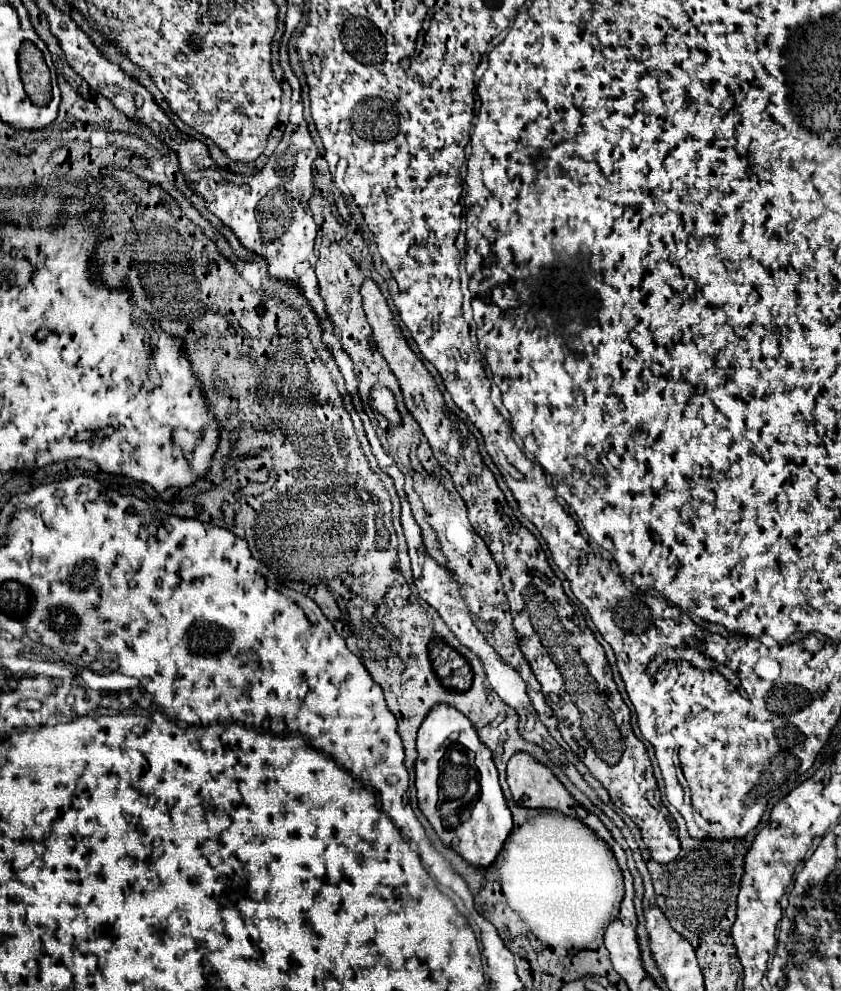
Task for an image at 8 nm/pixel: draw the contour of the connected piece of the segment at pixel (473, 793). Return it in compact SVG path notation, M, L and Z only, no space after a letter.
M443 703L435 705L433 711L423 721L423 725L419 727L417 753L419 757L415 761L415 787L417 787L419 809L427 817L431 827L435 829L437 837L445 843L445 847L457 851L467 865L477 869L485 869L493 865L493 861L503 849L507 835L513 829L513 821L511 821L511 811L505 803L501 785L497 781L497 767L493 763L493 757L487 751L487 747L479 743L479 737L475 735L475 729L469 723L469 719L461 715L459 711L455 711L453 707L447 707Z

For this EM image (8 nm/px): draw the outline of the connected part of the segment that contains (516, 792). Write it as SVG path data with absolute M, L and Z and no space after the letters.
M527 753L509 759L507 783L513 801L529 809L561 811L561 799L567 795L567 789L555 779L551 769L537 763Z

